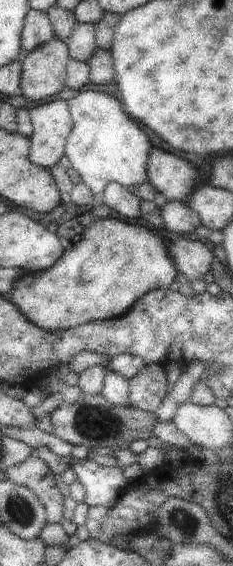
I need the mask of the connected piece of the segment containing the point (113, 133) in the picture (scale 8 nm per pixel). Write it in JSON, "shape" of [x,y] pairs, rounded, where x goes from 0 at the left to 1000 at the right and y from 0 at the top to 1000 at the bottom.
{"shape":[[[343,159],[326,171],[288,177],[288,184],[313,226],[279,249],[279,274],[369,330],[412,343],[485,322],[562,332],[635,320],[644,246],[584,221],[584,212],[532,200],[532,187],[506,175],[429,161]]]}

